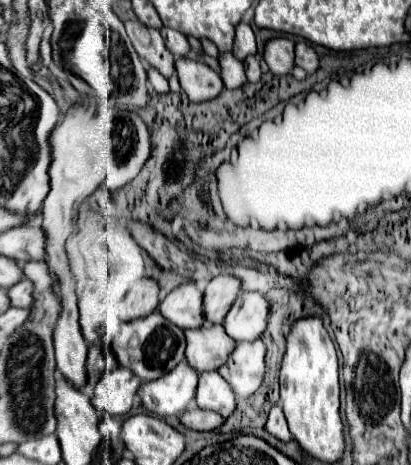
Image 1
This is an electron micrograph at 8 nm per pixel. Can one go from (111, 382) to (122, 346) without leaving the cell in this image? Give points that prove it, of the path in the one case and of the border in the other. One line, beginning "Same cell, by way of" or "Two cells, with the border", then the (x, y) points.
Two cells, with the border (108, 348), (112, 349), (115, 353), (119, 367), (132, 370), (142, 380), (142, 383)

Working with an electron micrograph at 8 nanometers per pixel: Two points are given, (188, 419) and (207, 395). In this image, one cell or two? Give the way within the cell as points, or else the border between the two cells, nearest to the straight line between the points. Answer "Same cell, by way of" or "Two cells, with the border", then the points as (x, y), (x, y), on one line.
Two cells, with the border (196, 407), (204, 408), (205, 410), (212, 410), (213, 412), (220, 414), (221, 416), (223, 416), (223, 418), (226, 419)

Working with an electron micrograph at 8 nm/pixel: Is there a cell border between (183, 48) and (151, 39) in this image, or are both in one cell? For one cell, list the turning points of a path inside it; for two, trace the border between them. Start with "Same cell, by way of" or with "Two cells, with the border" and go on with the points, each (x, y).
Two cells, with the border (160, 29), (161, 36), (164, 40), (164, 47), (167, 47), (168, 51), (171, 51), (172, 55), (176, 59)

